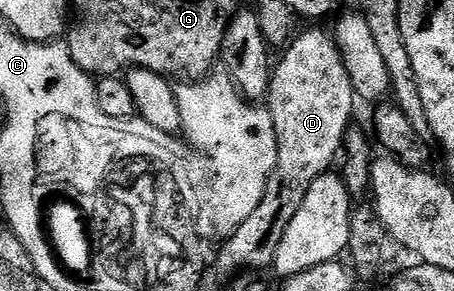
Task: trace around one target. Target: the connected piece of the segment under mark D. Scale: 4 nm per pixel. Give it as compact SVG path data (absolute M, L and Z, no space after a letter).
M310 29L307 33L301 33L299 32L290 44L285 46L283 53L286 54L279 61L277 58L270 75L268 115L274 124L274 144L276 146L274 169L266 181L266 190L256 211L253 211L248 219L244 219L244 223L240 223L232 230L225 238L227 241L223 243L222 250L218 253L218 265L226 273L234 273L237 269L269 270L273 266L276 247L280 243L288 223L292 223L308 187L312 187L314 180L333 166L330 164L333 163L337 153L339 156L344 145L347 128L351 124L350 116L354 113L356 94L346 65L342 61L342 53L338 50L335 40L331 34L329 37L322 29Z

